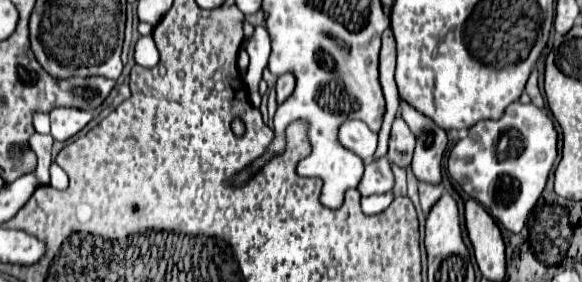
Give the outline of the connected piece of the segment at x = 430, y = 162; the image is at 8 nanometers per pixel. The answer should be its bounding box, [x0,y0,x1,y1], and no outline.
[399,99,447,183]

